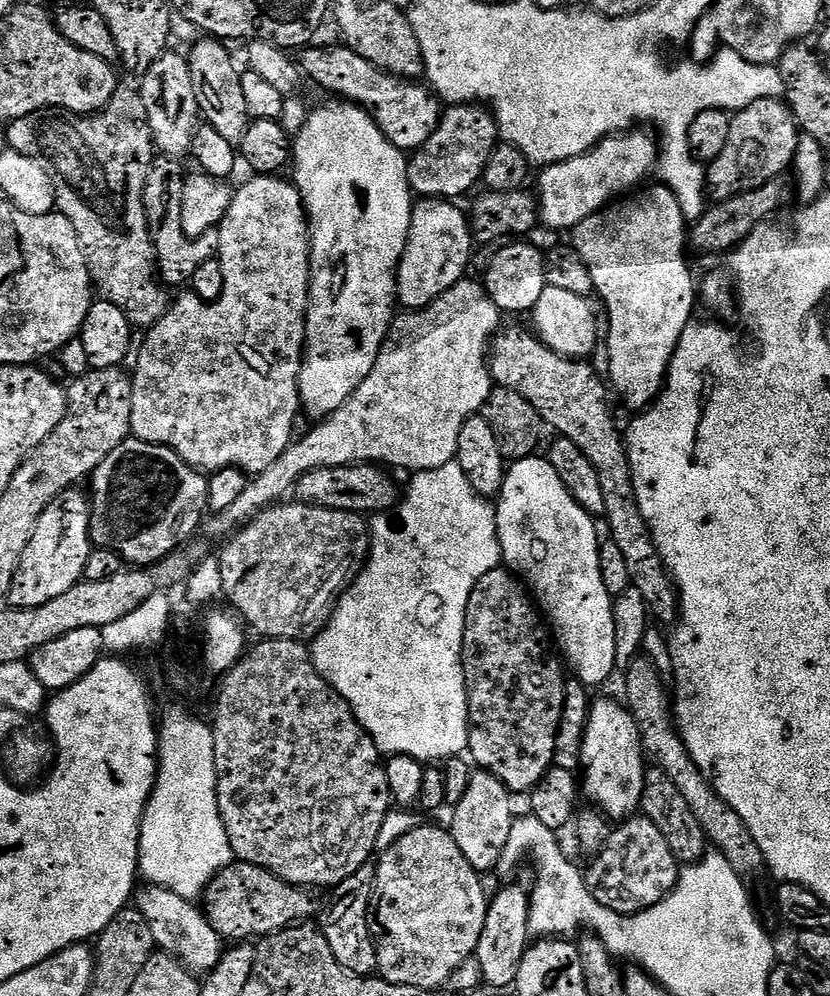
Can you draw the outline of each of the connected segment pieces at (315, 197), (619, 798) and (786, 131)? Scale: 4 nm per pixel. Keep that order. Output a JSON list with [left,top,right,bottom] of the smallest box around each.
[[291,98,414,418],[582,699,646,822],[707,98,801,200]]

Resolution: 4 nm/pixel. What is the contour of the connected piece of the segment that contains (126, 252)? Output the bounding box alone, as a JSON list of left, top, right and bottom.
[6,87,170,330]

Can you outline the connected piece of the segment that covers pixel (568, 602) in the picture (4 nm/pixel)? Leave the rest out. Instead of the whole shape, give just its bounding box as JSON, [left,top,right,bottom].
[494,454,618,690]

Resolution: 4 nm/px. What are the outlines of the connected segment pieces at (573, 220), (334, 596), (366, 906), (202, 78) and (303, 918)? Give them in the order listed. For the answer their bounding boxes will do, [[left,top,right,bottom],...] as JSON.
[[538,130,658,230],[218,502,372,642],[322,866,379,976],[186,38,250,145],[202,862,316,942]]

